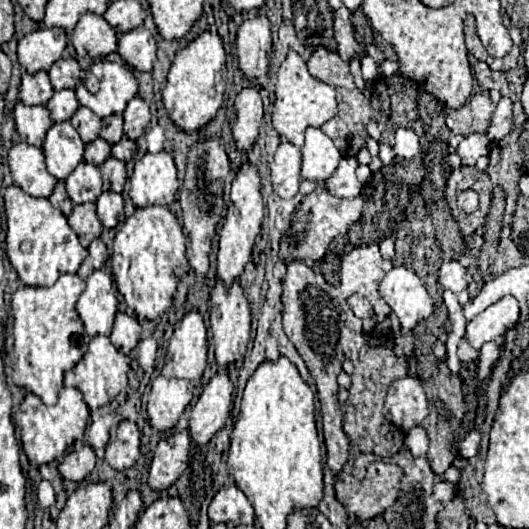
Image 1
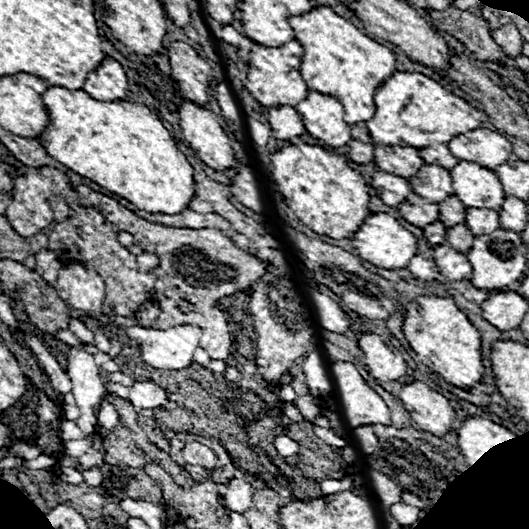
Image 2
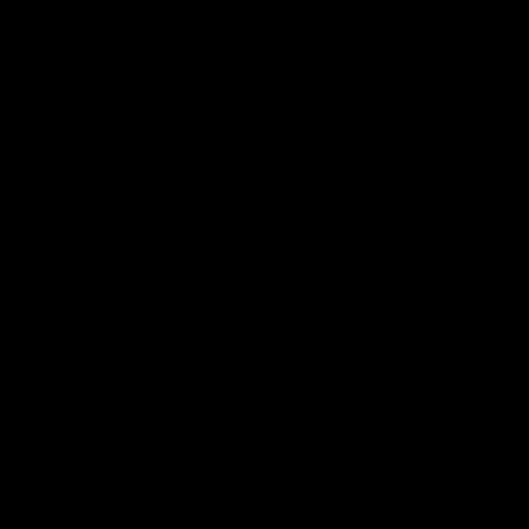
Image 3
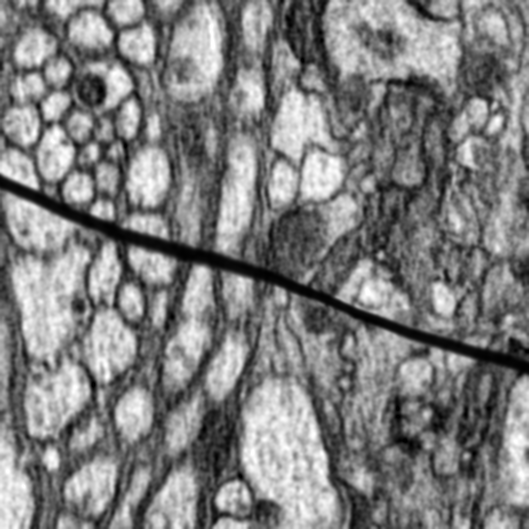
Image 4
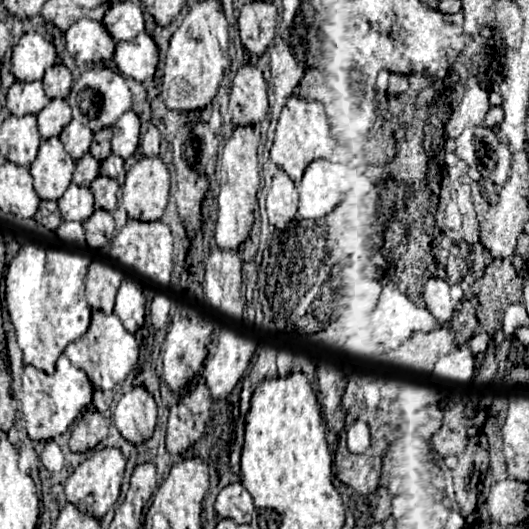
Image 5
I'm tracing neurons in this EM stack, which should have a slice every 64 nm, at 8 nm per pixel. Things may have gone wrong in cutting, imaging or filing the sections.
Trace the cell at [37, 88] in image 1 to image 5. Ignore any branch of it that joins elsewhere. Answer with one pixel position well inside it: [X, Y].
[23, 97]

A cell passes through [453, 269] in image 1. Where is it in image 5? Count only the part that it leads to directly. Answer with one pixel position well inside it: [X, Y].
[438, 300]

